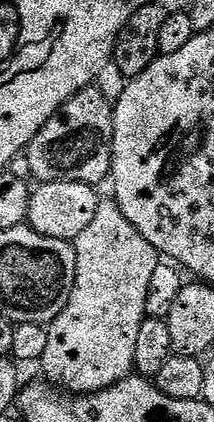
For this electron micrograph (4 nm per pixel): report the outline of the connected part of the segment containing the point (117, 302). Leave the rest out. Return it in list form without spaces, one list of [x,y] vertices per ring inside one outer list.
[[[98,202],[97,212],[91,225],[87,225],[87,229],[83,229],[83,233],[75,241],[75,250],[77,252],[77,272],[71,288],[73,307],[69,307],[69,311],[85,311],[85,315],[93,315],[93,319],[97,319],[97,323],[101,323],[101,325],[103,325],[103,321],[105,323],[111,321],[109,327],[113,327],[113,323],[115,323],[115,329],[119,329],[119,331],[121,331],[121,327],[125,327],[125,323],[129,323],[129,327],[138,327],[137,319],[145,323],[147,311],[142,309],[141,303],[150,306],[149,286],[153,283],[153,274],[157,271],[159,256],[157,250],[135,229],[135,225],[131,225],[131,221],[127,221],[127,217],[116,202]]]

